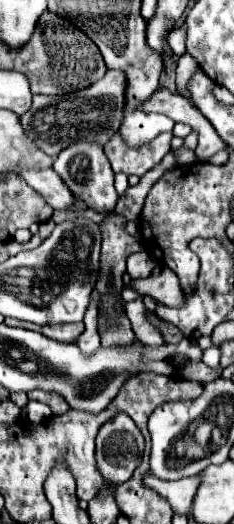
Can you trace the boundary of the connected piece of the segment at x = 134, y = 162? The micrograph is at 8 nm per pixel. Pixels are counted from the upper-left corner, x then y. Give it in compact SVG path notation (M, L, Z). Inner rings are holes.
M173 132L158 134L150 144L140 148L128 148L120 134L114 134L110 142L104 146L104 152L108 154L108 160L112 164L114 172L124 174L136 174L144 176L148 170L152 170L156 164L162 162L164 154L168 154L171 148Z

